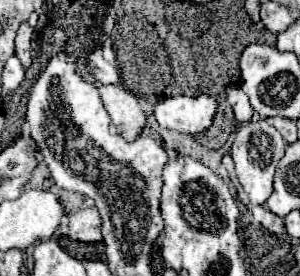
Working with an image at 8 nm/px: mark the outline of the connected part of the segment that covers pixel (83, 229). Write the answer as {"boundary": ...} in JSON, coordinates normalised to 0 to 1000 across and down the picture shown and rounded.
{"boundary":[[[267,754],[253,768],[227,775],[233,790],[233,862],[253,877],[333,877],[340,848],[333,848],[333,775],[320,754]]]}

